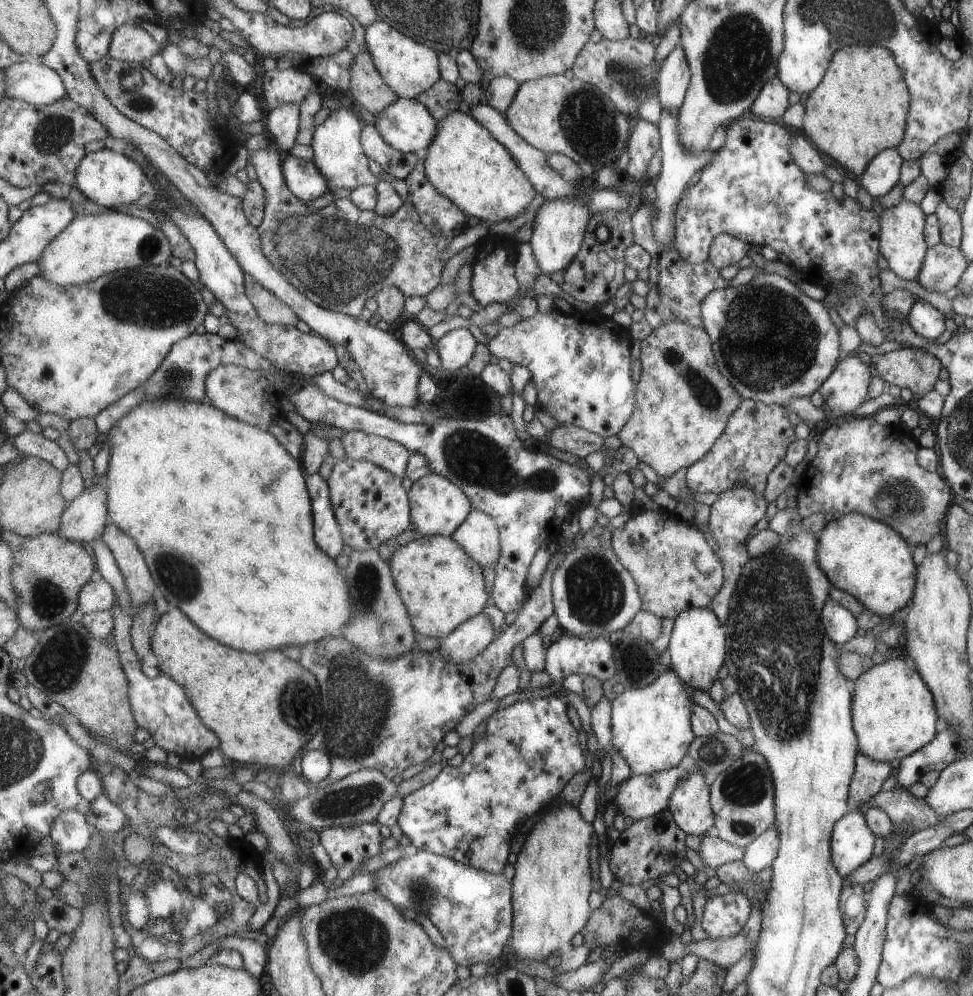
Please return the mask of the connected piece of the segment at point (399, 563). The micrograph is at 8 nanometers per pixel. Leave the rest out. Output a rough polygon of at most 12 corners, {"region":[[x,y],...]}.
{"region":[[452,536],[390,564],[419,635],[443,639],[492,603]]}

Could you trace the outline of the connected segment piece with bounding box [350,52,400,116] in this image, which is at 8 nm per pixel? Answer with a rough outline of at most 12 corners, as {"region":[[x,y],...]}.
{"region":[[370,52],[351,66],[350,92],[373,116],[399,100]]}

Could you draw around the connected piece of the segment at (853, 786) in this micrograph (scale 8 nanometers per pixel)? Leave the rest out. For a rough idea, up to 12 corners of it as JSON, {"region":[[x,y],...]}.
{"region":[[858,753],[848,787],[854,812],[889,784],[894,763]]}

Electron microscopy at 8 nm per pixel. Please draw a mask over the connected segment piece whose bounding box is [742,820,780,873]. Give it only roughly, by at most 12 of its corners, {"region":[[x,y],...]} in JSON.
{"region":[[775,820],[747,847],[742,862],[753,872],[769,867],[780,850]]}

